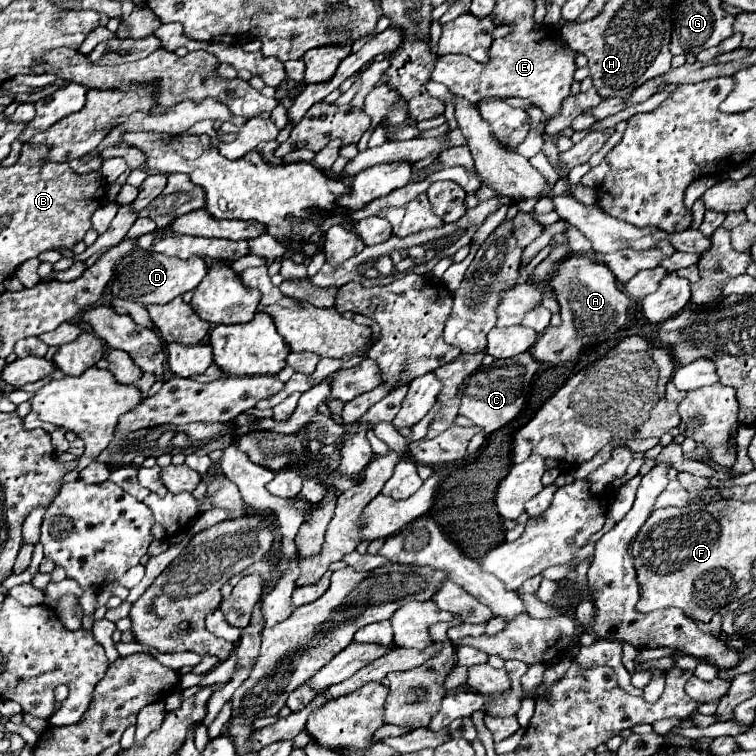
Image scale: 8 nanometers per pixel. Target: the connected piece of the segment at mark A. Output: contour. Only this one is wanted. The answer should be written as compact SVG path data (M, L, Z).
M571 255L559 263L559 269L551 277L549 285L561 305L561 325L547 329L535 343L531 353L537 361L563 363L577 359L591 339L611 339L625 325L629 297L617 289L615 277L611 277L611 271L605 265L599 265L587 257Z

